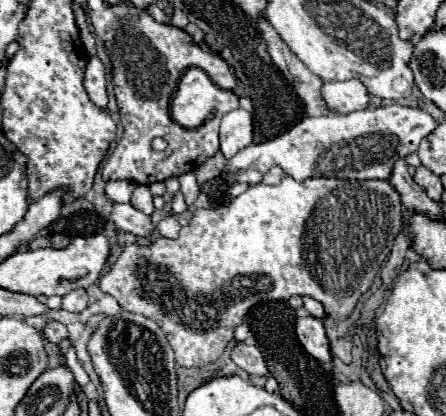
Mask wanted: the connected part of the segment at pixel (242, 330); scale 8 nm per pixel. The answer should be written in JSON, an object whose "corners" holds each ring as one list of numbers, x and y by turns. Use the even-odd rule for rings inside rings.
{"corners":[[242,323,242,325,240,325,236,331,234,331,234,335,236,335,237,342,246,342,248,344,257,345,257,341,250,331,250,327,248,327,246,323]]}

